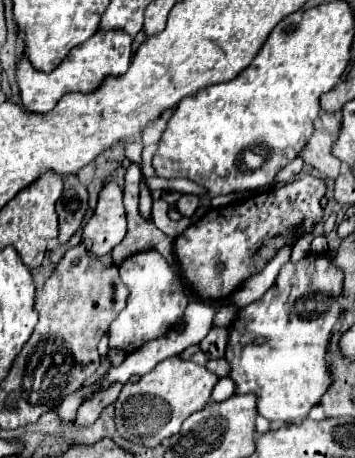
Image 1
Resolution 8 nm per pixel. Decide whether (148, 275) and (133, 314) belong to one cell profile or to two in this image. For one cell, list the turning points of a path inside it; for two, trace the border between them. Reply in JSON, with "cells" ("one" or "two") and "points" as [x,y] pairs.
{"cells":"one","points":[[142,295]]}

